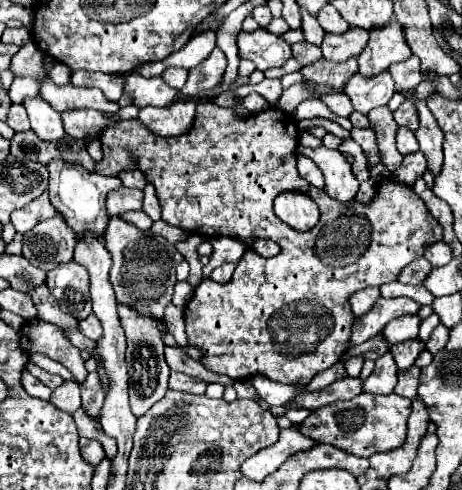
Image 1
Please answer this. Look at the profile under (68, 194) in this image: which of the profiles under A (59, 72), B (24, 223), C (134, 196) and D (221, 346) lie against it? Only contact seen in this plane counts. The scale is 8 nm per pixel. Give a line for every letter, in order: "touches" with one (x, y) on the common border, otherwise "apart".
A: apart
B: touches (51, 202)
C: touches (106, 198)
D: touches (105, 175)

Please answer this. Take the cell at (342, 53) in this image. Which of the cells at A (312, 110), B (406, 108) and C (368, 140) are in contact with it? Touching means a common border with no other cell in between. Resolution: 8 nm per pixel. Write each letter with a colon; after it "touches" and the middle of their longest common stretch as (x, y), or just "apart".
A: apart
B: apart
C: apart

